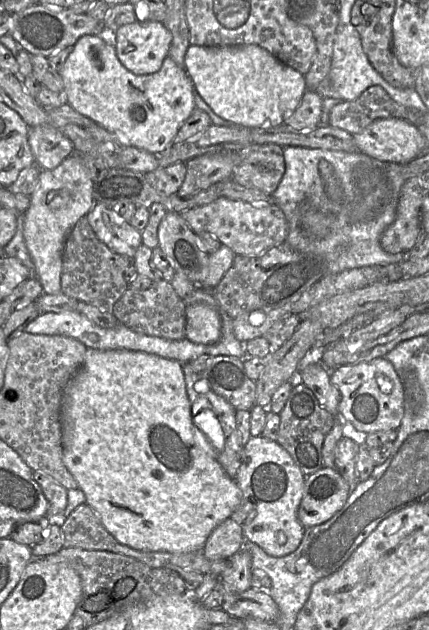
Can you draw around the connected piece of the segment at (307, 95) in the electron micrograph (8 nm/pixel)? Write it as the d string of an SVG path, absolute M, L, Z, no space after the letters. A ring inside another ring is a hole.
M306 90L299 106L285 120L284 125L298 131L319 127L323 98L314 91Z

